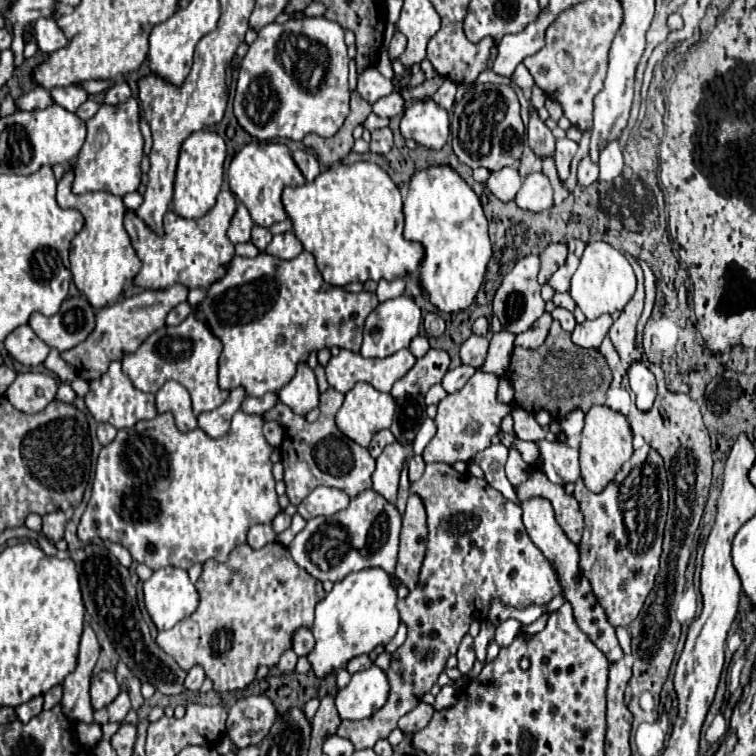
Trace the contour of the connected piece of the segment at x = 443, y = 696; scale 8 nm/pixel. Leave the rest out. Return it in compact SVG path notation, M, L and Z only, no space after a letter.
M446 685L440 689L440 693L436 695L436 703L434 703L434 709L448 709L456 703L456 689L452 685Z

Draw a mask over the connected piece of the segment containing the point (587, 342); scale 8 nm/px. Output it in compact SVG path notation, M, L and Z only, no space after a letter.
M602 315L594 321L586 319L584 323L576 325L576 329L572 333L572 341L574 341L574 345L584 347L584 349L600 349L600 343L608 335L610 327L612 327L610 315Z

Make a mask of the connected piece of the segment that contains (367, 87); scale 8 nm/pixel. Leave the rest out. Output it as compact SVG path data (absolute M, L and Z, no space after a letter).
M376 67L366 69L358 79L358 93L368 103L376 103L380 97L390 95L392 91L394 91L394 83L386 79Z

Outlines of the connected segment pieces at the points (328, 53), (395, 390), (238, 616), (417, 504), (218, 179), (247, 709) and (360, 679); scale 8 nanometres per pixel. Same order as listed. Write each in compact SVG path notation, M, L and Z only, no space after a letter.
M326 17L266 25L250 45L238 73L234 97L238 123L260 141L302 141L306 133L332 137L350 113L348 61L344 29Z
M430 349L416 365L392 387L392 397L402 399L406 395L426 395L428 389L442 381L450 367L450 355L446 351Z
M278 541L268 543L262 549L252 549L248 543L238 545L226 563L218 563L216 559L208 559L204 563L204 571L196 581L196 589L200 593L198 609L176 623L168 631L160 631L156 643L164 649L184 671L194 665L202 665L206 677L214 681L216 691L234 691L244 689L254 681L254 673L258 665L276 665L278 657L290 649L290 637L298 627L312 627L314 623L314 607L326 597L322 583L302 571L284 545Z
M410 493L404 521L402 521L400 555L396 565L396 577L408 589L416 587L418 571L426 553L426 535L428 535L428 529L426 529L426 513L424 513L422 499Z
M204 129L204 131L192 133L184 141L180 149L176 179L174 179L172 209L176 215L184 219L200 219L214 207L216 197L222 187L222 179L224 179L224 159L226 159L224 139L212 131Z
M250 695L238 699L228 711L226 735L236 747L258 745L274 725L278 711L266 695Z
M372 665L366 671L354 673L350 683L338 691L336 709L340 719L360 721L384 707L388 699L388 679L382 669Z

